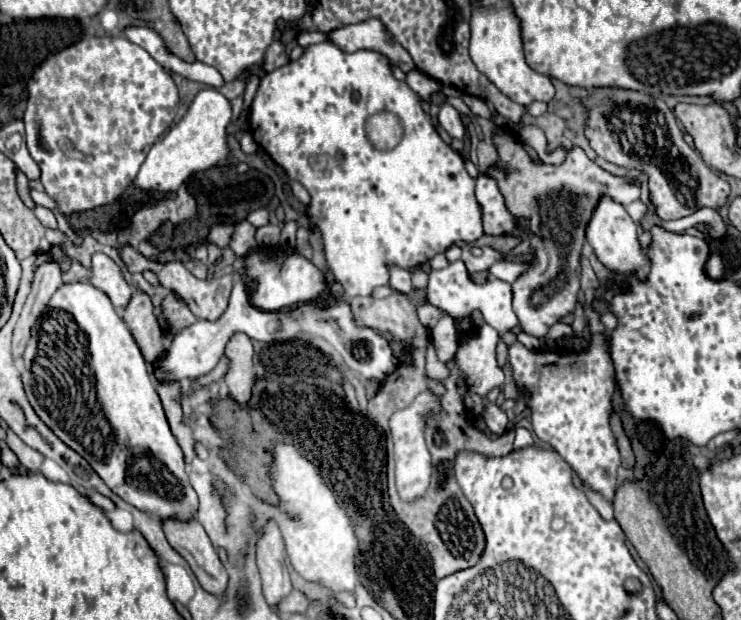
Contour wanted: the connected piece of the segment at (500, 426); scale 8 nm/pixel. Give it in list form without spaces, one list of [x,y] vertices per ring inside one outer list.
[[[486,403],[486,411],[484,411],[484,421],[488,425],[488,429],[494,433],[494,435],[502,435],[508,427],[508,417],[504,411],[500,411],[494,403]]]

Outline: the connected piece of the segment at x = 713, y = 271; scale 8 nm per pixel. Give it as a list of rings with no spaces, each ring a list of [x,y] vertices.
[[[712,253],[708,263],[705,265],[707,275],[712,279],[722,279],[724,277],[724,261],[722,261],[722,255],[718,253]]]

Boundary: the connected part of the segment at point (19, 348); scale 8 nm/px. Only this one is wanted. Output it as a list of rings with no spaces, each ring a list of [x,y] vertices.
[[[50,261],[38,267],[34,281],[32,281],[32,291],[24,303],[24,309],[16,321],[14,327],[14,339],[12,339],[12,355],[14,359],[20,359],[28,341],[30,341],[30,331],[36,325],[36,321],[42,317],[44,309],[48,307],[50,297],[54,295],[54,291],[62,285],[62,275],[60,275],[60,267]]]

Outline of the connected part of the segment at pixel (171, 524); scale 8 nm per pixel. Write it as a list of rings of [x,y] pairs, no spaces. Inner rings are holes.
[[[174,519],[164,521],[162,527],[168,543],[188,561],[202,589],[216,597],[222,597],[228,587],[228,573],[204,527],[198,521],[180,523]]]

